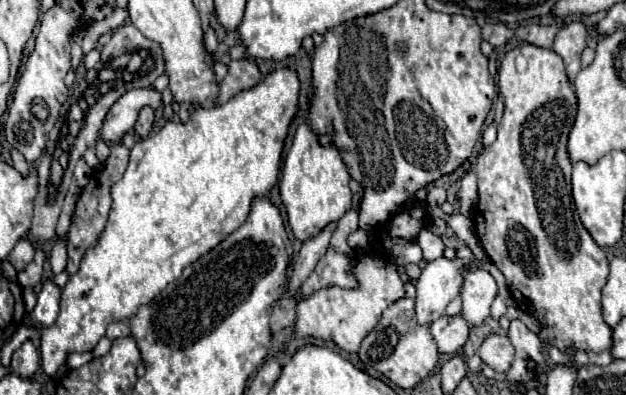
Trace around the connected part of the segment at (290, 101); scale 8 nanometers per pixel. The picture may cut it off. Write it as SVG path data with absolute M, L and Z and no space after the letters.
M275 68L259 84L255 84L253 88L247 88L247 90L235 94L227 104L213 106L213 108L195 108L195 110L191 110L187 122L181 122L179 118L169 120L157 134L153 134L153 138L149 136L149 138L137 140L137 144L131 148L131 160L129 160L127 172L111 188L113 204L111 204L109 220L107 220L105 232L101 234L99 244L95 248L91 248L83 256L79 272L69 278L69 282L67 282L67 286L65 286L65 290L61 294L61 312L59 312L57 322L53 326L49 326L49 328L37 326L37 330L41 332L41 366L43 366L43 370L45 370L47 376L53 378L57 374L59 366L65 362L65 356L69 352L91 352L97 346L97 342L105 336L105 328L107 328L109 322L131 318L133 312L137 312L137 308L141 304L147 304L149 300L153 300L153 296L157 296L159 292L163 292L169 282L177 280L177 276L181 276L181 270L185 266L193 264L203 254L207 254L209 250L213 250L221 240L225 240L229 234L233 234L247 220L247 216L251 212L253 198L255 196L267 196L269 190L277 184L279 166L281 166L281 152L283 152L283 146L285 146L285 138L289 134L289 126L291 126L293 118L299 112L299 90L301 90L301 82L299 82L299 76L297 76L295 68Z

